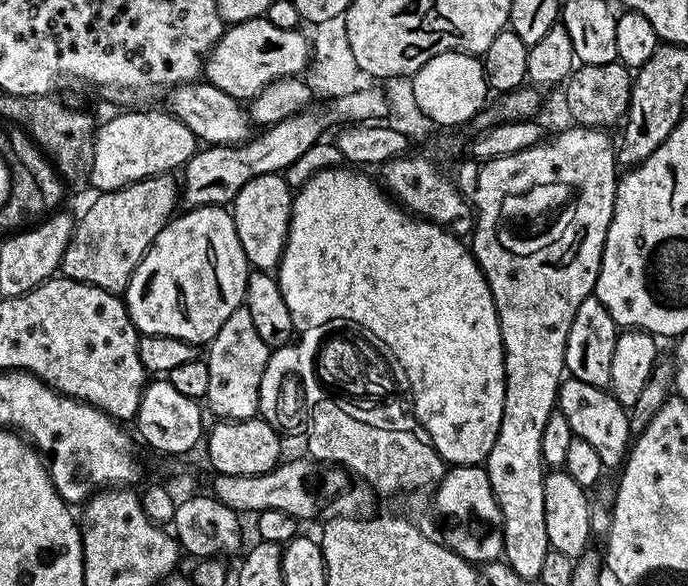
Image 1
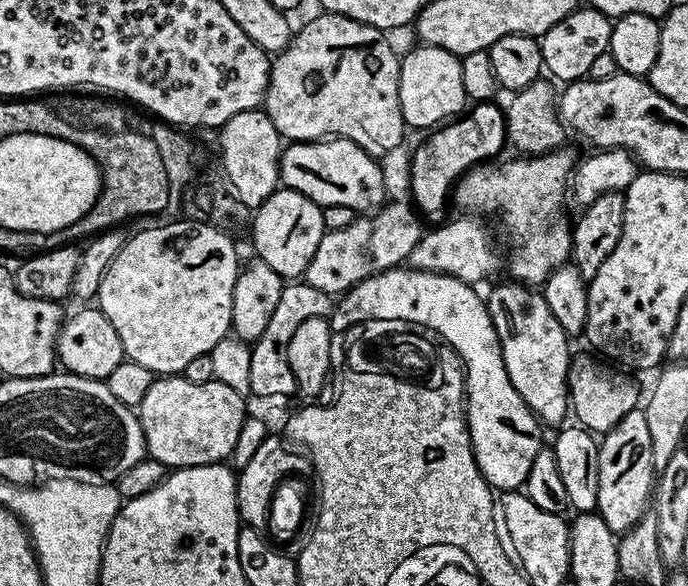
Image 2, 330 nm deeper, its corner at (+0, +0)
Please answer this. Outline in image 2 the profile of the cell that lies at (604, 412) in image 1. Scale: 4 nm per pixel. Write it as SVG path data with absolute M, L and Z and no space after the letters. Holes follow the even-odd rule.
M519 282L500 284L492 293L487 293L488 313L500 339L506 374L522 394L522 402L530 406L537 420L545 425L565 423L564 415L570 412L568 395L568 366L570 337L558 326L558 318L550 314L543 291Z

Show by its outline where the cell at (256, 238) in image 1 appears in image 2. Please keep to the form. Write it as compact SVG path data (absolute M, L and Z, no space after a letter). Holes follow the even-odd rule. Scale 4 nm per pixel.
M283 186L277 187L276 191L270 194L270 198L266 198L266 202L262 202L259 208L255 209L250 220L252 244L256 247L255 255L285 278L303 277L325 231L323 208L310 198L298 194L293 188Z

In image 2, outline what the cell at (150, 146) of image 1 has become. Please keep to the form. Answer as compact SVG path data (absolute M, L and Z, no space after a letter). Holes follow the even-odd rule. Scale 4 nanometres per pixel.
M255 108L242 114L234 114L219 129L220 156L224 159L224 172L229 185L236 189L238 198L249 210L259 208L270 194L275 192L280 184L280 153L282 137L280 132L270 122L268 113Z

